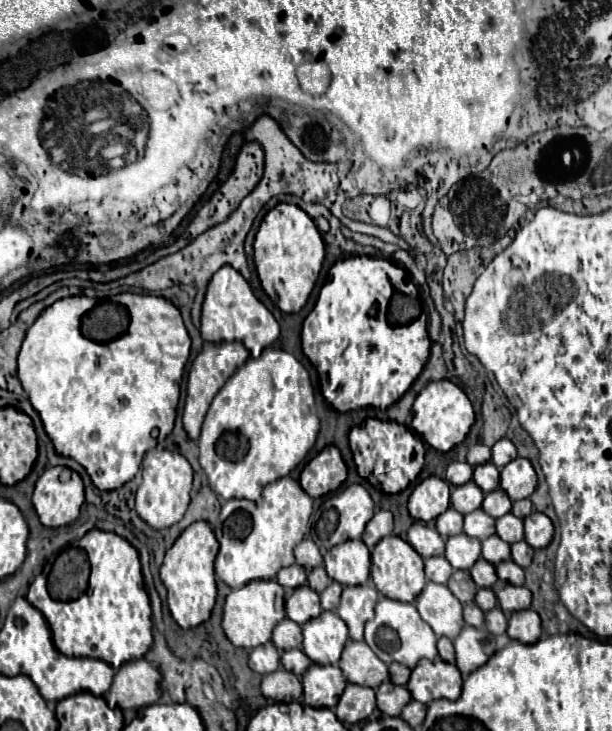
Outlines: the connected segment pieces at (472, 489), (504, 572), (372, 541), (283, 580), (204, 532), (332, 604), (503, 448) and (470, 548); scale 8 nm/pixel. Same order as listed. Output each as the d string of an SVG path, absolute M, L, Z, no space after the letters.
M469 481L467 485L453 487L451 491L451 505L463 515L479 509L481 503L483 503L483 491L473 481Z
M511 559L497 565L497 575L501 581L505 581L509 585L523 585L525 583L523 569L519 565L515 565L515 561L511 561Z
M377 511L373 519L367 523L367 529L363 533L363 543L373 549L383 537L393 533L393 515L391 511Z
M293 563L293 565L289 565L289 567L285 567L285 569L281 569L281 571L277 573L277 581L279 581L285 589L295 589L295 587L307 583L307 573L305 573L305 569L303 569L301 565Z
M195 521L179 535L173 547L165 553L165 561L161 565L161 581L167 589L167 603L171 615L183 629L197 627L211 617L215 597L217 597L215 571L213 571L213 561L217 551L219 551L219 543L209 523Z
M333 581L323 593L321 593L321 607L327 609L327 611L335 611L339 607L339 599L341 599L341 591L343 591L343 585Z
M501 439L501 441L497 441L491 447L491 455L493 455L491 457L493 463L501 469L503 465L507 465L509 461L513 461L517 457L517 449L515 449L515 445L509 439Z
M465 533L449 537L445 545L445 557L453 565L453 569L467 571L481 557L481 541L467 537Z

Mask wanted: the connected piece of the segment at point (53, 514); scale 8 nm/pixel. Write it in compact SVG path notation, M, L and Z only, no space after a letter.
M47 467L37 479L33 505L45 527L63 527L75 521L83 501L83 479L69 467Z

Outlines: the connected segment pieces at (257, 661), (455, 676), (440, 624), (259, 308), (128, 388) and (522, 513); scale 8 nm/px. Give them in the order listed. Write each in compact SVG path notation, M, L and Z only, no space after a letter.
M267 641L267 643L259 645L259 647L255 647L249 653L249 667L255 673L261 673L261 675L277 671L277 667L279 667L279 651L275 649L275 645L271 641Z
M423 659L411 673L407 683L411 697L421 703L429 703L435 699L455 701L461 695L461 673L455 665L443 659Z
M427 583L421 595L415 601L419 615L425 623L431 625L437 637L455 639L459 631L465 627L463 621L463 605L449 591L447 585Z
M225 265L219 269L207 287L201 315L201 337L203 341L221 343L221 341L241 341L251 357L259 357L261 351L279 337L279 323L269 313L269 309L255 297L249 283L239 271Z
M124 292L114 296L114 301L125 305L130 316L131 321L129 327L127 327L127 333L123 333L123 337L117 337L115 341L109 341L107 345L99 345L97 341L91 341L91 339L83 337L83 331L81 331L83 317L97 304L97 300L85 295L77 295L55 301L51 307L47 307L37 317L37 321L27 331L27 337L25 337L21 353L19 353L19 381L21 381L23 389L29 395L29 401L33 405L33 409L41 415L41 421L45 425L45 431L47 431L49 439L53 441L55 451L59 455L65 455L65 457L71 457L71 459L79 461L87 469L87 473L89 473L91 481L95 483L95 487L101 489L101 491L113 491L113 489L123 487L127 481L131 481L135 477L139 465L141 465L143 455L157 445L157 439L165 439L171 433L175 417L177 417L179 395L181 395L181 375L185 371L185 365L187 365L187 359L189 359L189 351L191 351L191 339L189 339L189 333L187 333L187 329L183 325L181 311L169 299L152 294Z
M521 499L521 501L515 501L513 503L513 515L515 517L519 517L519 519L525 519L529 513L533 511L533 507L531 507L531 501L529 499Z

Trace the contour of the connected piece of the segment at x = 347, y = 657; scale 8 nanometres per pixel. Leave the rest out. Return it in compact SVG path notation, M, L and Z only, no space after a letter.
M349 639L343 649L339 667L343 669L349 683L365 685L371 689L377 689L385 679L389 679L387 665L371 651L365 641Z

